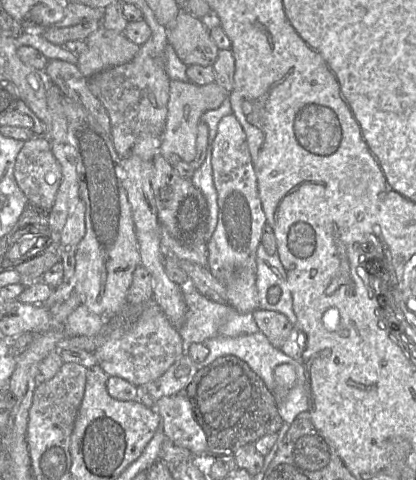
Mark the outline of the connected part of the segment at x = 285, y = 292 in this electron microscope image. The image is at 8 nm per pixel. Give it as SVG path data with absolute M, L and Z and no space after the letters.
M261 243L256 253L256 287L260 309L280 312L297 326L285 269L278 253L269 255Z

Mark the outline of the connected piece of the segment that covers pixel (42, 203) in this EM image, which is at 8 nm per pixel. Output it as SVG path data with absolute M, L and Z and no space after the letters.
M45 136L25 141L17 155L14 176L29 203L51 210L61 180L61 166Z

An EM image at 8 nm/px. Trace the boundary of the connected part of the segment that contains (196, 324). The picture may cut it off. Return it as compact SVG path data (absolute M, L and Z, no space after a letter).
M190 284L180 287L187 306L187 313L185 322L178 329L178 333L185 345L204 343L207 339L218 336L238 337L259 331L253 313L239 313L228 304L216 303L200 294Z

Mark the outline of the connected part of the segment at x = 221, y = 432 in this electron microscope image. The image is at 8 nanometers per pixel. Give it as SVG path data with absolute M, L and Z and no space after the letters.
M233 355L218 357L208 366L199 367L186 388L186 396L191 403L195 420L206 434L207 452L215 458L234 456L242 446L254 444L265 435L278 433L283 425L274 393L245 361Z

